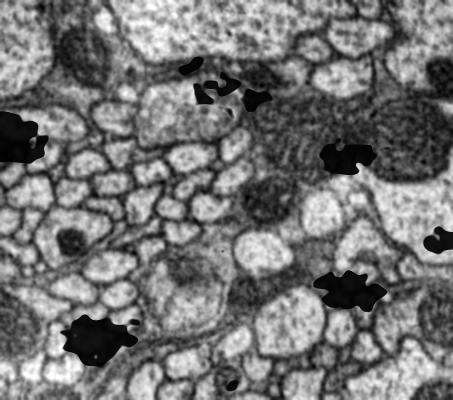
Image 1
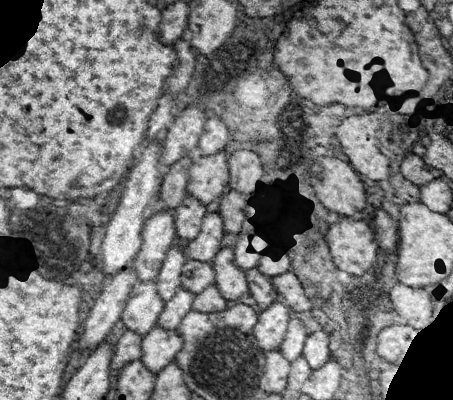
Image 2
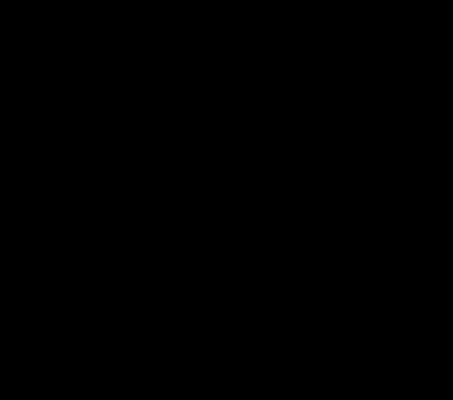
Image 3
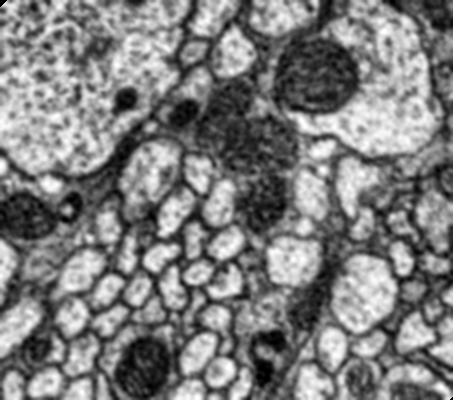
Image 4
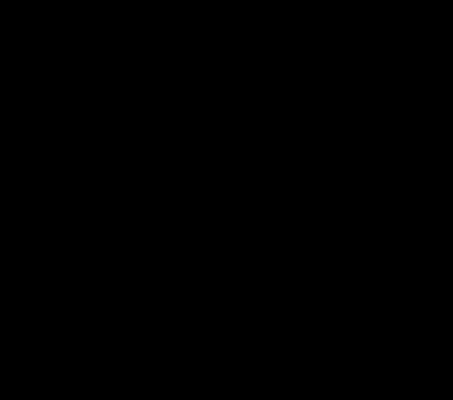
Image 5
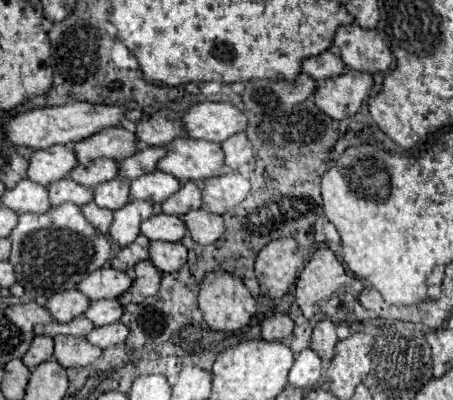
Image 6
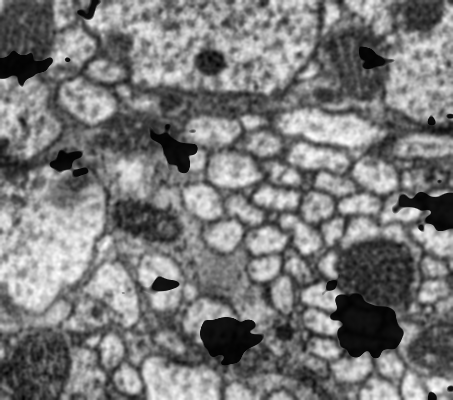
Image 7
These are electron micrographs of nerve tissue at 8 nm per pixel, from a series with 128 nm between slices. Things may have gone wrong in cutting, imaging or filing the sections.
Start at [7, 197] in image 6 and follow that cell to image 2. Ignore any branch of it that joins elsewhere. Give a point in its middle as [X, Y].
[161, 345]

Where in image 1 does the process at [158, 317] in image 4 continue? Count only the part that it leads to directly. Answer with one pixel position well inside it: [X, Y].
[114, 206]

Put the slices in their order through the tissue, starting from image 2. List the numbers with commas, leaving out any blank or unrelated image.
2, 7, 6, 4, 1

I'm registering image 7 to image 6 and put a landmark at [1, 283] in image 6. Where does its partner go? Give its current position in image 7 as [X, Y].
[437, 296]

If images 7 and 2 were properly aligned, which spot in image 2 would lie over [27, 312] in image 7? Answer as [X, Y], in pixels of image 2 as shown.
[418, 77]

